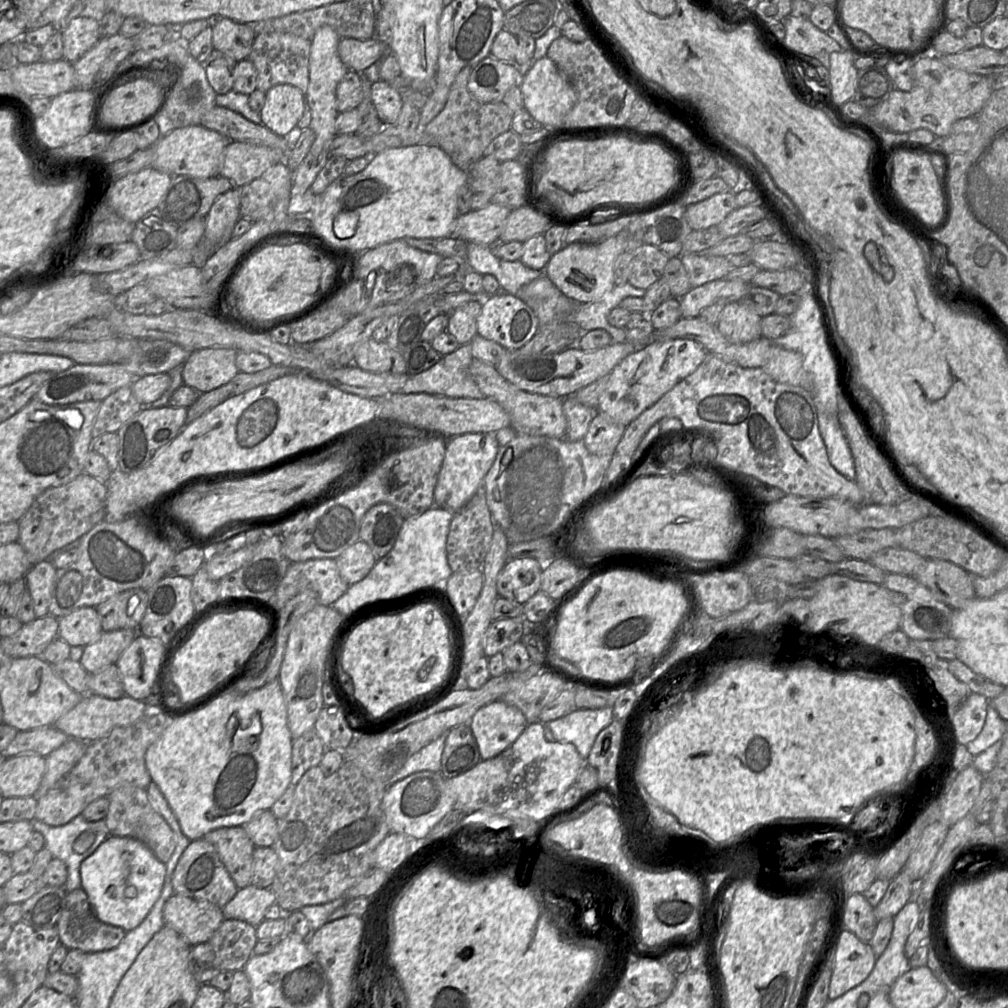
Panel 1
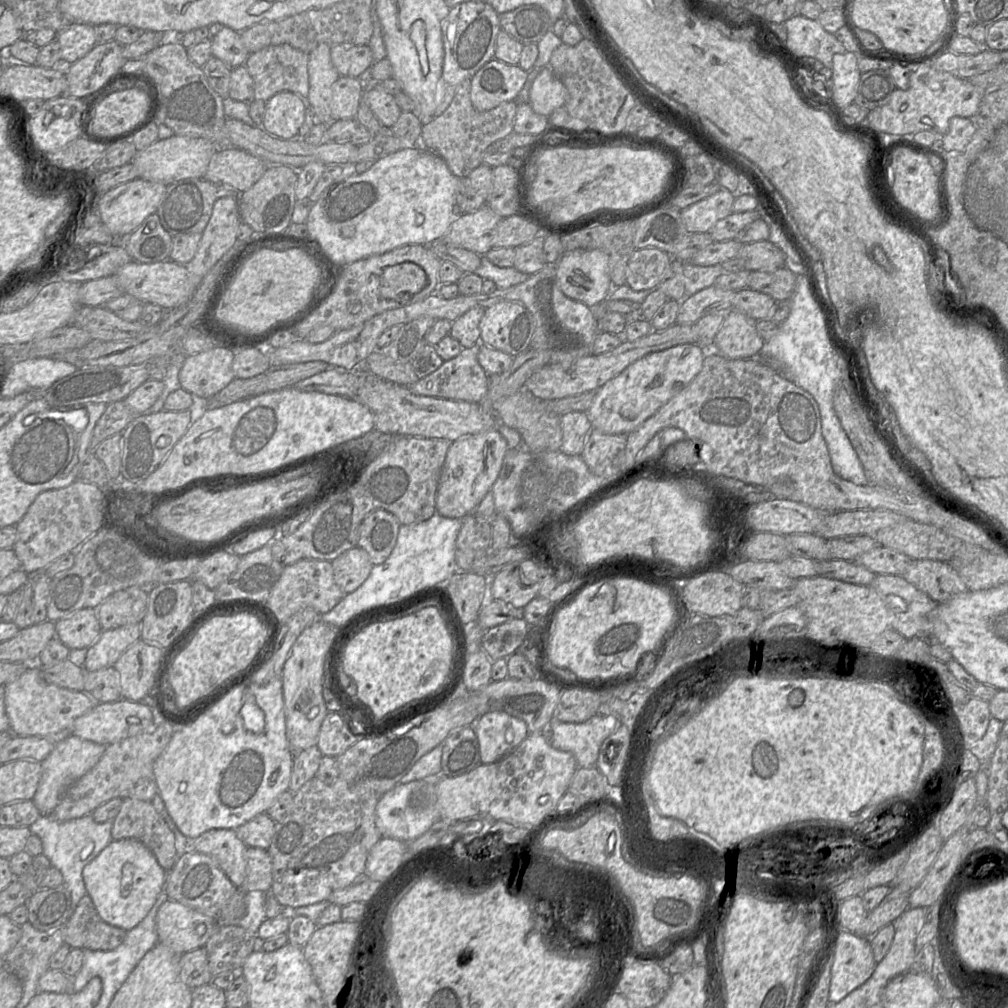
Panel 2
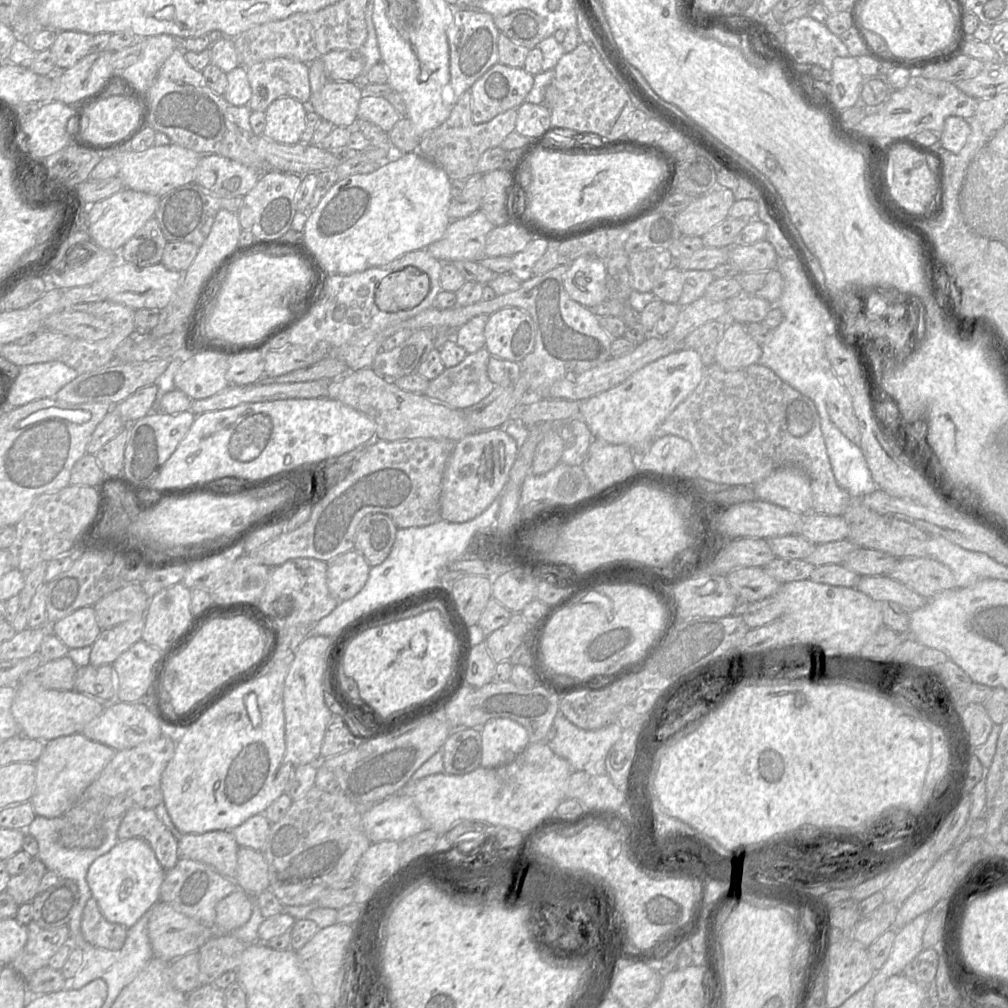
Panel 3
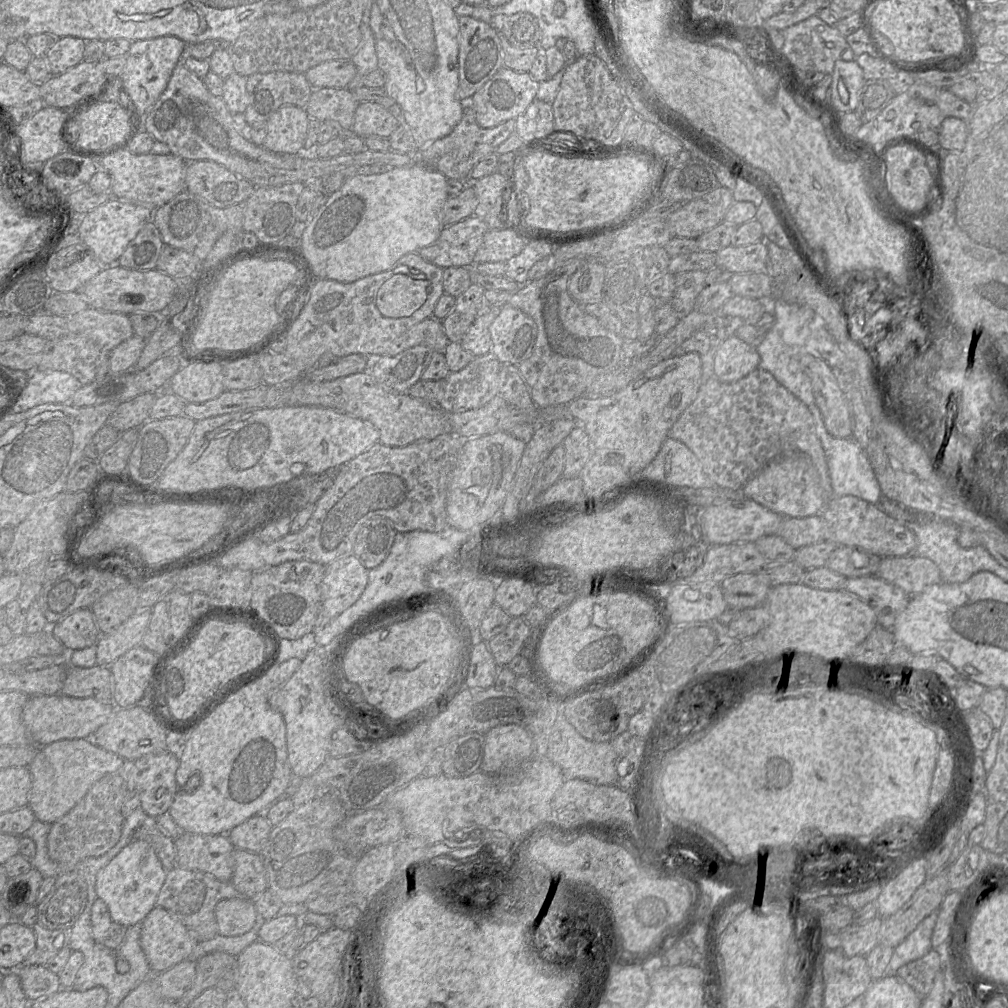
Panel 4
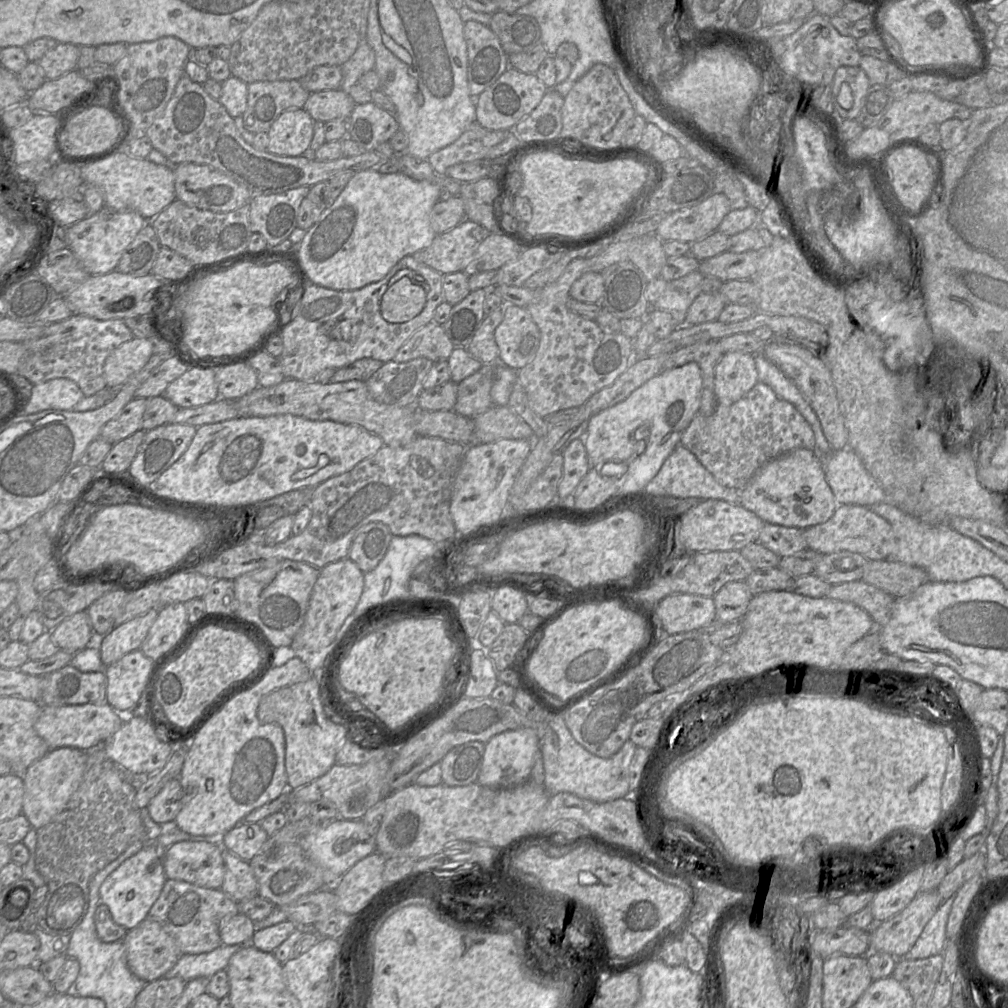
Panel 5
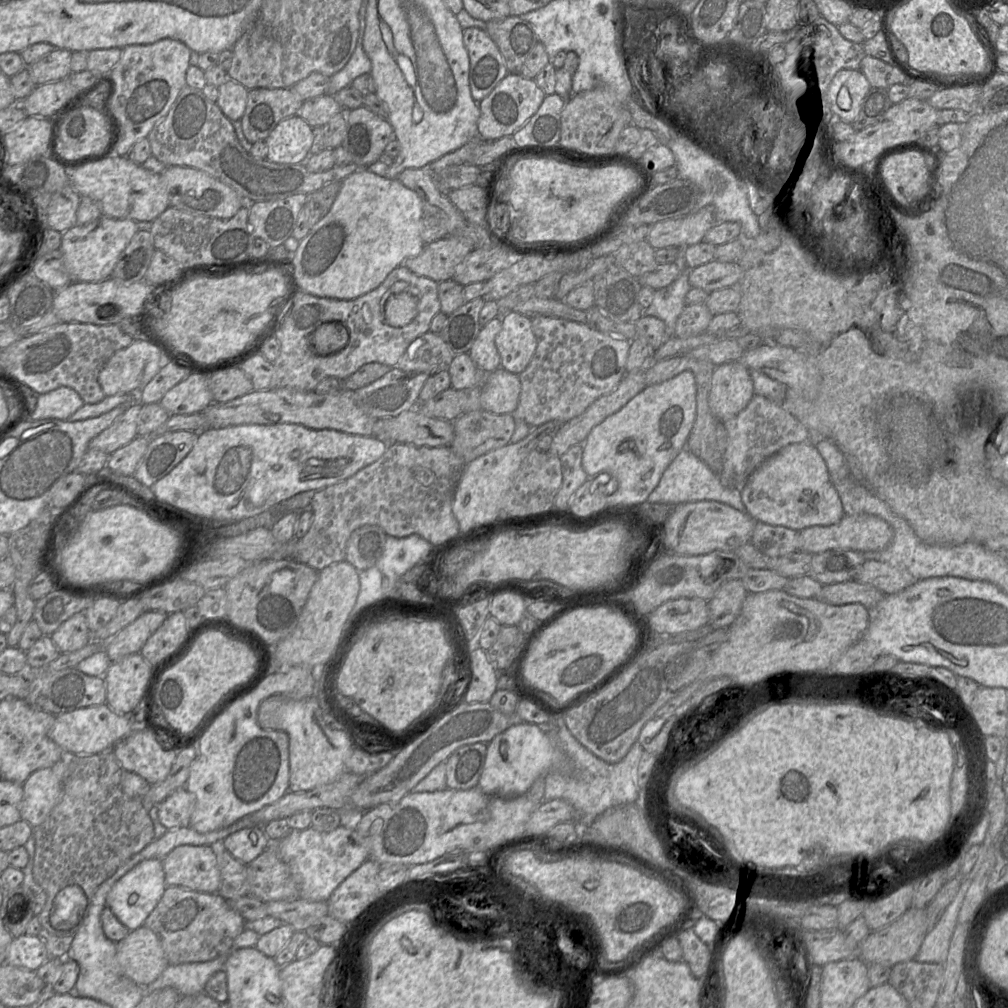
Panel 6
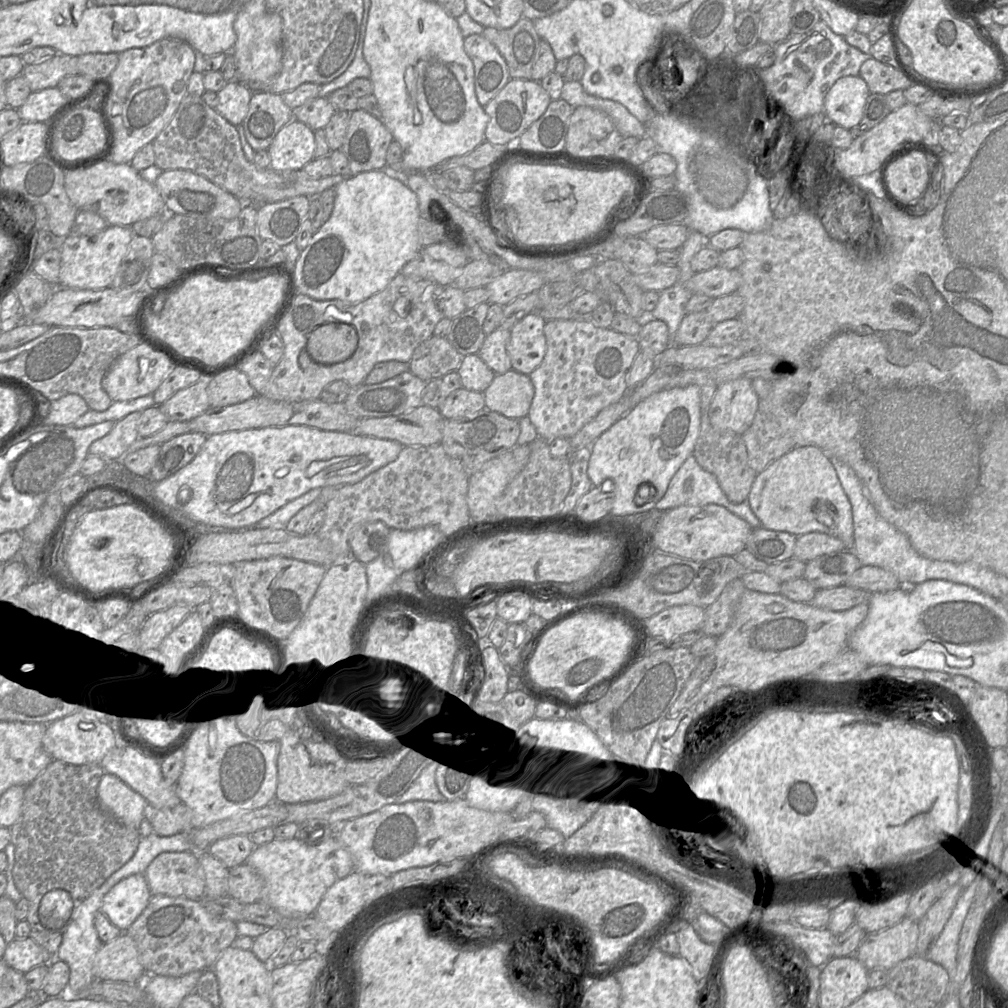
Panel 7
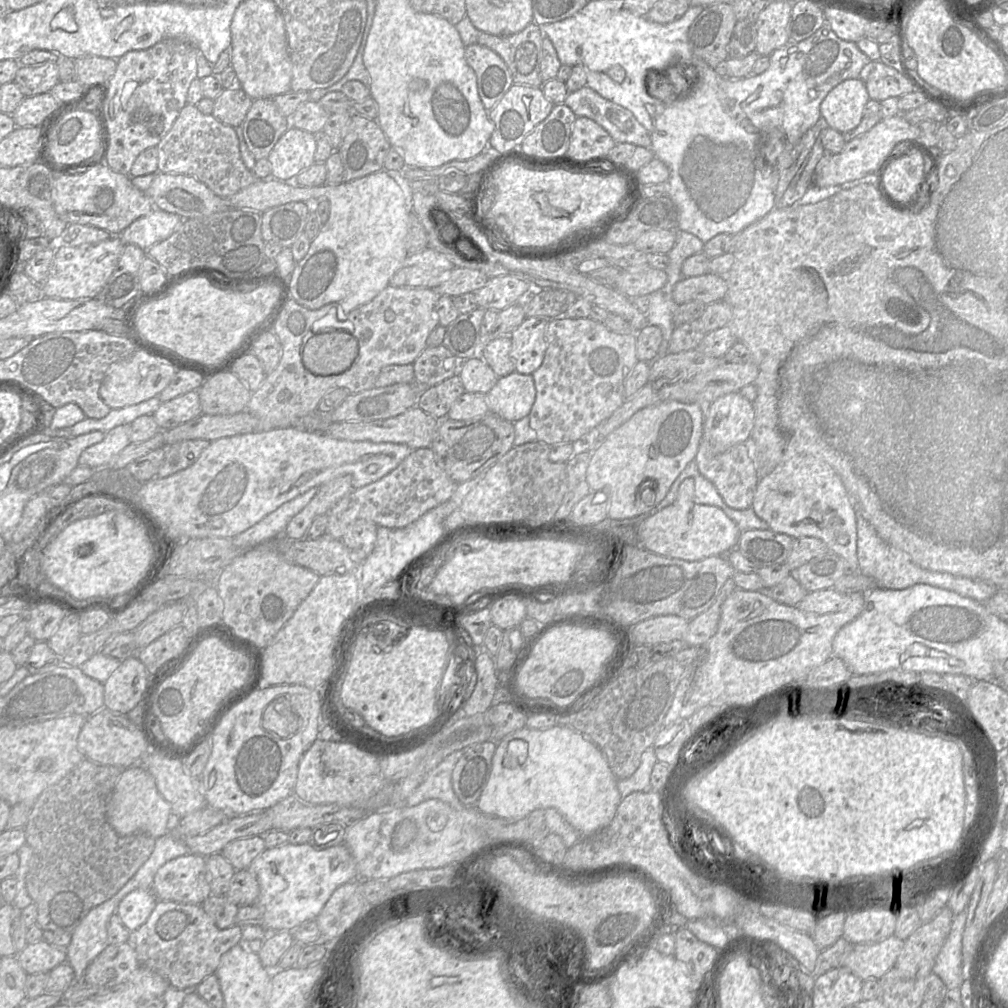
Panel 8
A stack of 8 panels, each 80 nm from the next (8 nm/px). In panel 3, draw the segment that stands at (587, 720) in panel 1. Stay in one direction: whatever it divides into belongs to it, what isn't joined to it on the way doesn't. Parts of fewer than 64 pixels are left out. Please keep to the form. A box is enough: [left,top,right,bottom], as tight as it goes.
[547,710,623,775]

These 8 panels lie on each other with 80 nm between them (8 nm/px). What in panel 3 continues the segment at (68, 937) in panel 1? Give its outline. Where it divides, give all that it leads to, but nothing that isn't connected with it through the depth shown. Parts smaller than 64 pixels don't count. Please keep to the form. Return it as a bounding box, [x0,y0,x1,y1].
[81,898,127,951]

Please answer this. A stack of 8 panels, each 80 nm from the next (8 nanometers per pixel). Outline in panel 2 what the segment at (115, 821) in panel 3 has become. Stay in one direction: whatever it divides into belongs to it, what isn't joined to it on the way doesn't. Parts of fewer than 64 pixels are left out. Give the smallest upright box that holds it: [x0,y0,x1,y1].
[29,814,113,912]

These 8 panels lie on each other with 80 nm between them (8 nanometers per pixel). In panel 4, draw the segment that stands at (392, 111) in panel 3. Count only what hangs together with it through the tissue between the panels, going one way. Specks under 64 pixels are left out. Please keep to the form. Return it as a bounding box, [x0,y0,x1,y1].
[351,101,398,141]

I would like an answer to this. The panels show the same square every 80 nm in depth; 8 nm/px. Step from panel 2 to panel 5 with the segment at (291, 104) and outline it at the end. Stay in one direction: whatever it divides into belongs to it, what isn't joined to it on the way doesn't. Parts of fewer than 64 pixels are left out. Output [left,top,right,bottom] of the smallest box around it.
[266,108,314,157]

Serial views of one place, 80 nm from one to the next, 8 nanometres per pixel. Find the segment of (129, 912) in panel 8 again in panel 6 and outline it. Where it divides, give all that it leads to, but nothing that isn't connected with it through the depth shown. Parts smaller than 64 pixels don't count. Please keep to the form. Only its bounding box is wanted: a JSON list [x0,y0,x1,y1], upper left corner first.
[106,860,166,931]

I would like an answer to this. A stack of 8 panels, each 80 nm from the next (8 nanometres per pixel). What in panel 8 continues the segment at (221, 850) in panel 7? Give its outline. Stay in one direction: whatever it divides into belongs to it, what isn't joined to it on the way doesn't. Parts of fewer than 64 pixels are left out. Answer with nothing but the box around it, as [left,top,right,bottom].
[221,835,265,871]

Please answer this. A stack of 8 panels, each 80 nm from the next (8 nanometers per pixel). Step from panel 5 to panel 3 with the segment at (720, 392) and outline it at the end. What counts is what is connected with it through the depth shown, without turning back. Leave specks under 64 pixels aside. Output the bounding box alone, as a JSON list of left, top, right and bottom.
[714,320,762,371]

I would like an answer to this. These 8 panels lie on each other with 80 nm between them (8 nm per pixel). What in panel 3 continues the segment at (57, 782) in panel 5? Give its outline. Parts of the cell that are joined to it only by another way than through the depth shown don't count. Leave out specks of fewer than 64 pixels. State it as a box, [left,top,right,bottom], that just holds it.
[30,733,116,818]

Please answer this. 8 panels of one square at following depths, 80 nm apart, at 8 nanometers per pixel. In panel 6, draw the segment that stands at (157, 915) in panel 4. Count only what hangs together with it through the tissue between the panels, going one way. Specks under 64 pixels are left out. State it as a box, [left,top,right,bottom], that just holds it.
[117,925,170,988]

